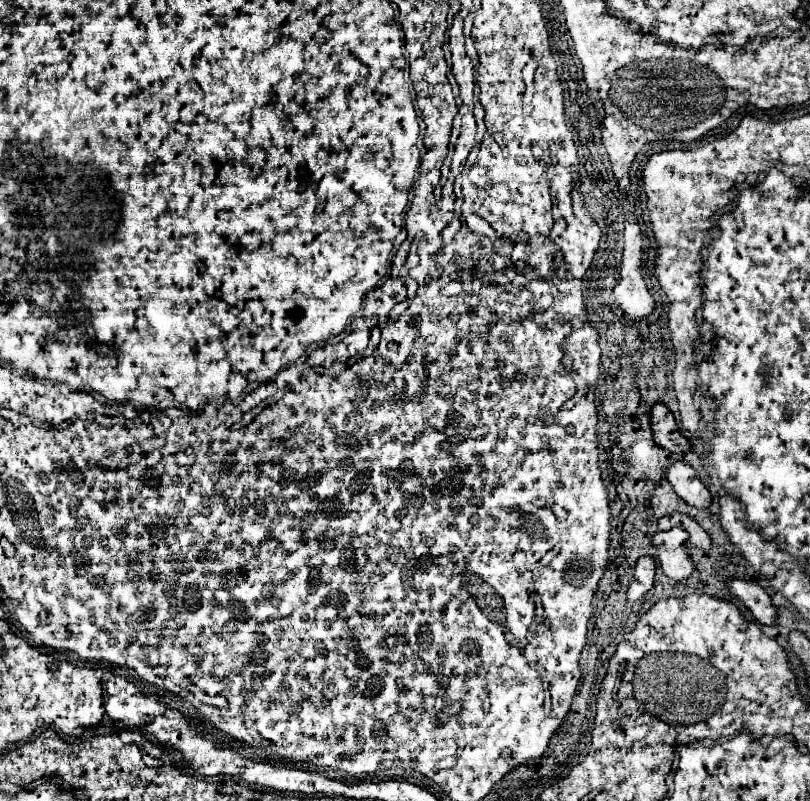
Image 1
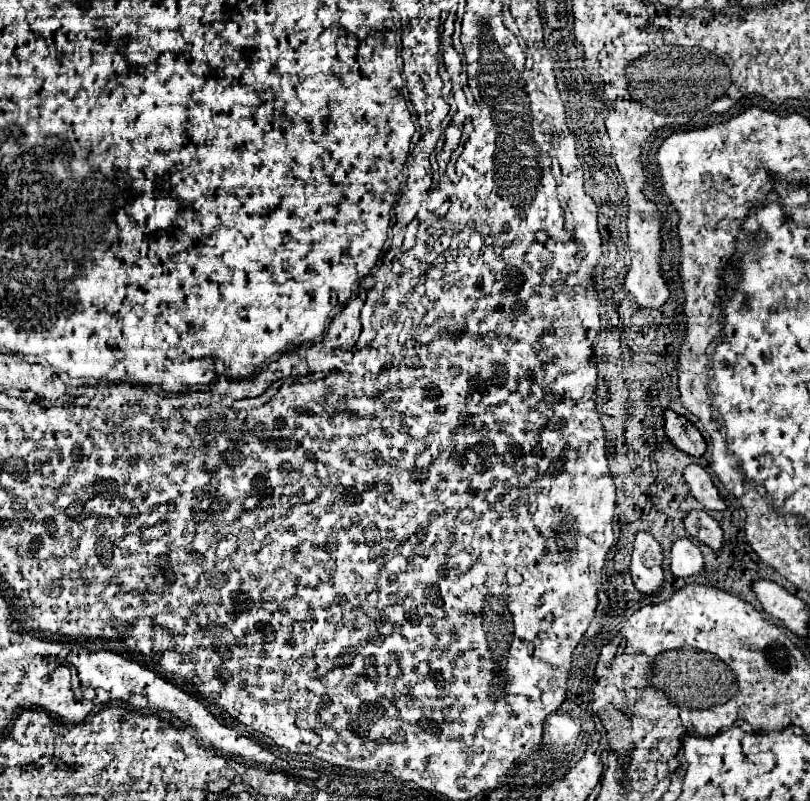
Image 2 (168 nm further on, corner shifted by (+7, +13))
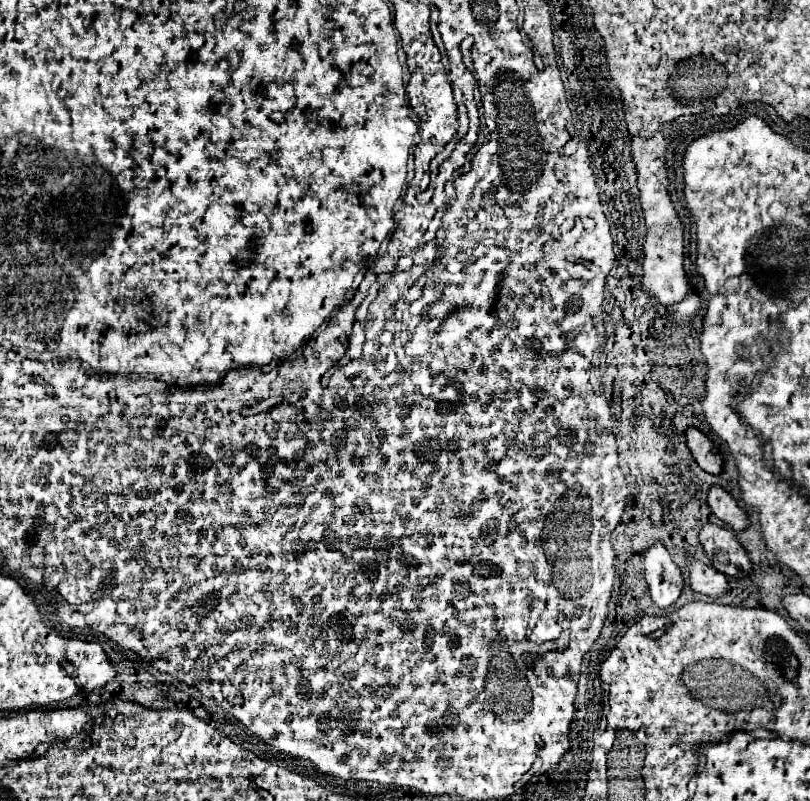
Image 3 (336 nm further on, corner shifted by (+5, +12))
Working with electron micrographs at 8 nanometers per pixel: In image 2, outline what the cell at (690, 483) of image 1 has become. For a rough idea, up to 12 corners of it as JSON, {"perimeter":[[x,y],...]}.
{"perimeter":[[688,465],[690,493],[706,507],[724,511],[712,477],[700,465]]}

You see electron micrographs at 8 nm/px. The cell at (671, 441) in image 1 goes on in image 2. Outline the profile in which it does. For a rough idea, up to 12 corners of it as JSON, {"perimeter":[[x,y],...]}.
{"perimeter":[[664,411],[666,435],[696,459],[706,441],[686,417]]}

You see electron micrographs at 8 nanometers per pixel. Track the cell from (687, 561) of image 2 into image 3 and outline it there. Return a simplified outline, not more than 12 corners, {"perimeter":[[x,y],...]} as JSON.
{"perimeter":[[688,558],[690,588],[708,596],[728,590],[726,574]]}

